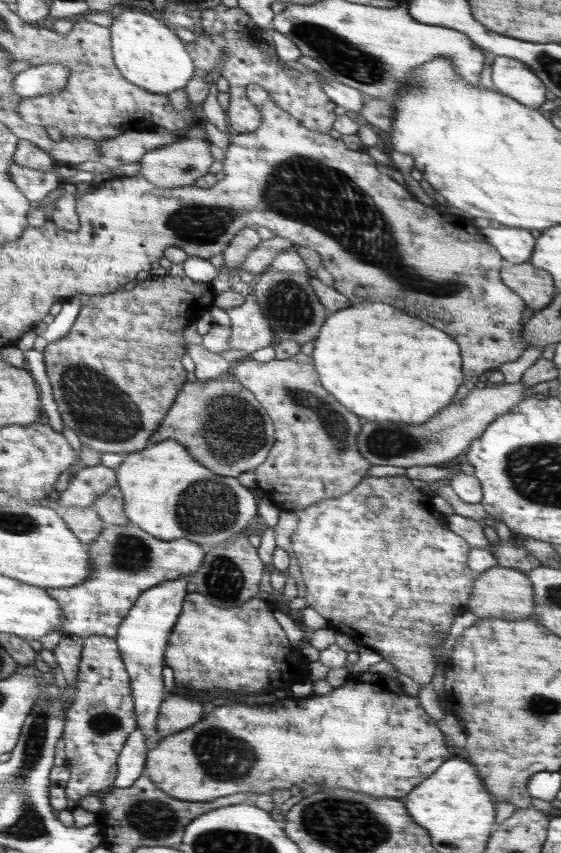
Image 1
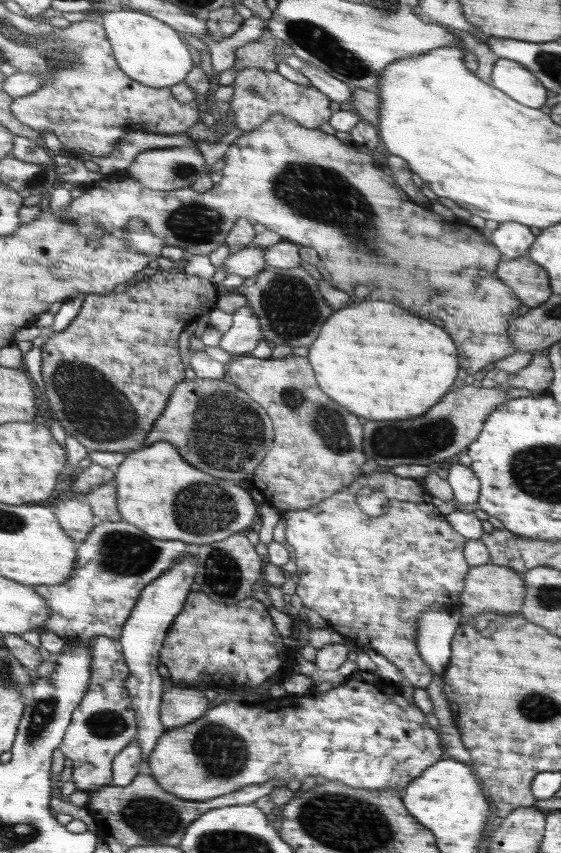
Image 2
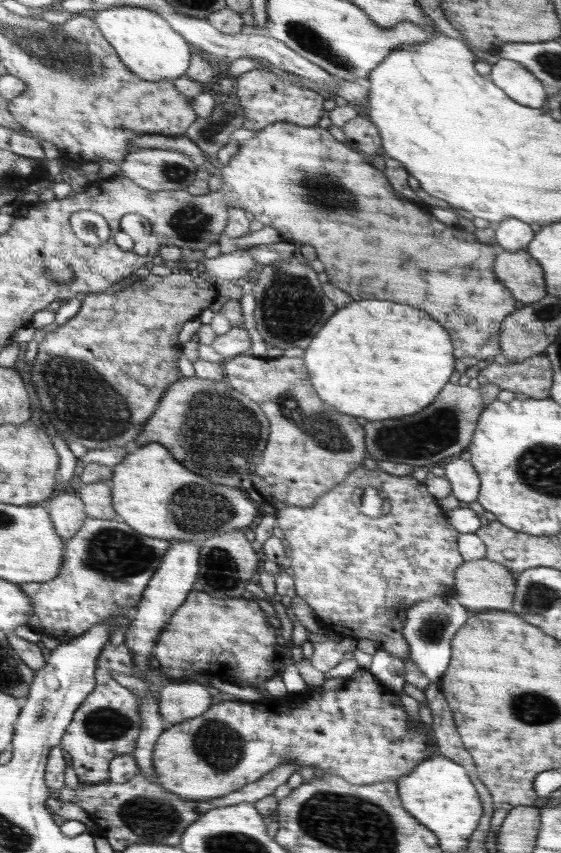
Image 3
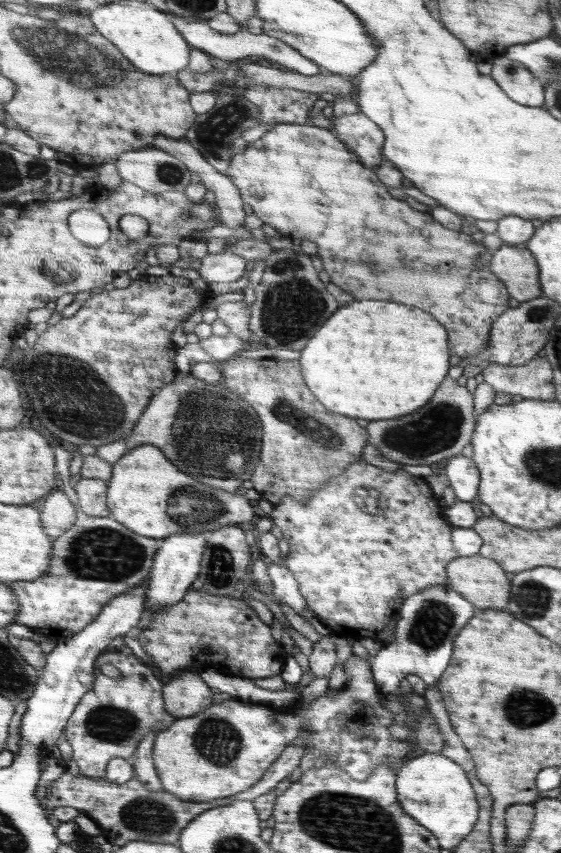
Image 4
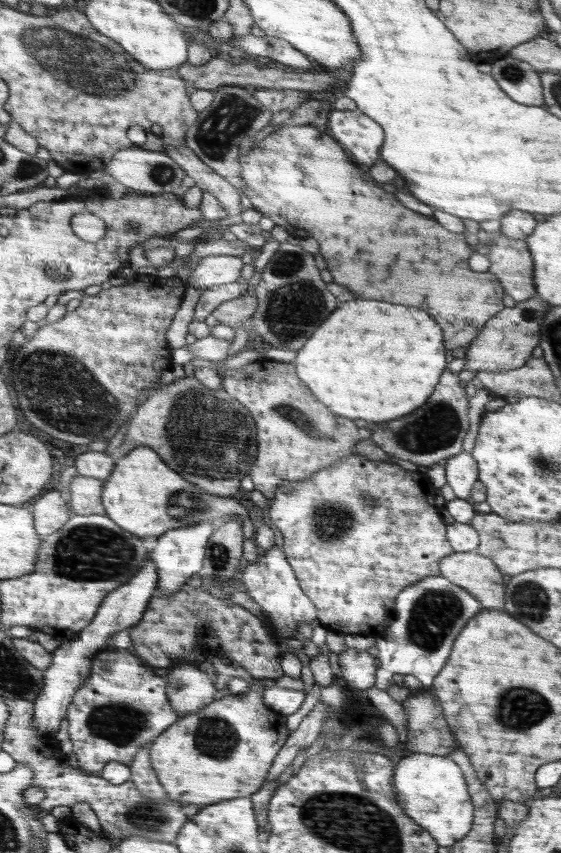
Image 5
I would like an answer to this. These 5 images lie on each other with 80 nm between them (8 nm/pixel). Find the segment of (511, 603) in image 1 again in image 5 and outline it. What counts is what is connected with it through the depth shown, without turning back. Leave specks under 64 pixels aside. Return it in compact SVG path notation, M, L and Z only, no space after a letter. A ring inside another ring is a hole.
M453 552L441 560L440 572L456 586L473 594L483 609L505 606L507 578L490 558L472 552Z

